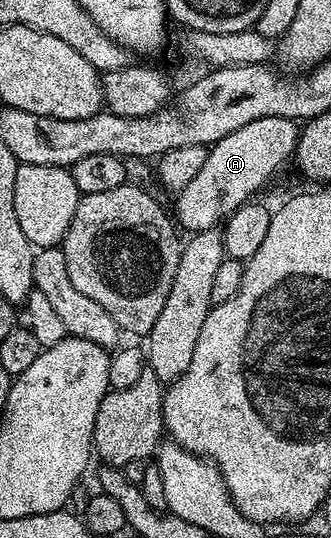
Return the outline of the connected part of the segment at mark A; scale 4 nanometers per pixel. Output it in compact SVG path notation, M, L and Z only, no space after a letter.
M276 116L275 118L255 118L255 122L247 122L247 126L239 126L239 130L231 130L231 134L227 134L221 140L217 141L216 144L209 148L209 157L207 162L203 162L202 169L199 170L199 174L195 174L195 178L191 178L191 182L187 182L187 186L181 192L176 193L175 200L177 200L177 216L175 212L175 220L182 229L186 228L186 233L192 234L195 232L202 232L203 230L211 230L217 228L231 213L238 208L243 206L285 163L290 163L291 157L296 153L297 150L297 138L299 135L299 124L296 120L288 120L282 116Z

